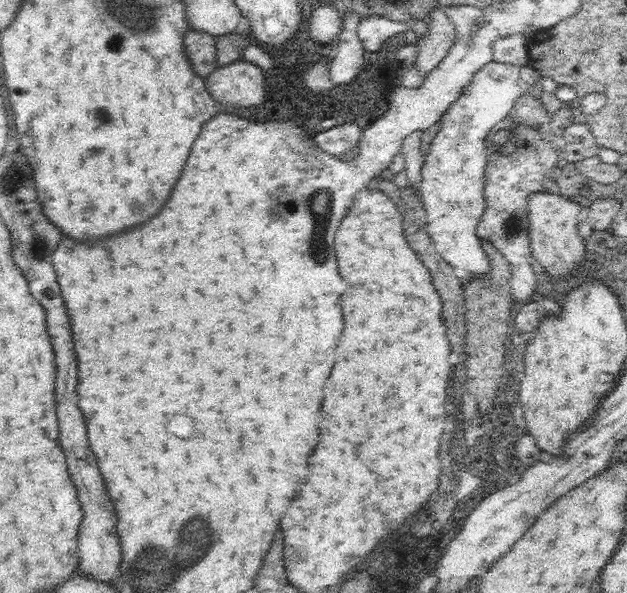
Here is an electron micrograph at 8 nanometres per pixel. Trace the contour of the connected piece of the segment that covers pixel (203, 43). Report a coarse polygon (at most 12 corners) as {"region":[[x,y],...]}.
{"region":[[189,28],[185,53],[198,76],[216,70],[215,37]]}

